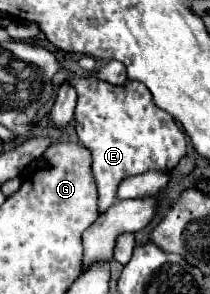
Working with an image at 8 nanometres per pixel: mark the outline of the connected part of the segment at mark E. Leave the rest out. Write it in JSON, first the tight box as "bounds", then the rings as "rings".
{"bounds":[71,76,187,212],"rings":[[[93,76],[71,80],[77,90],[77,136],[93,154],[93,174],[99,186],[99,212],[105,212],[117,200],[117,186],[129,176],[149,170],[171,172],[185,156],[187,138],[171,114],[157,110],[145,84],[127,80],[123,86],[97,82]]]}

